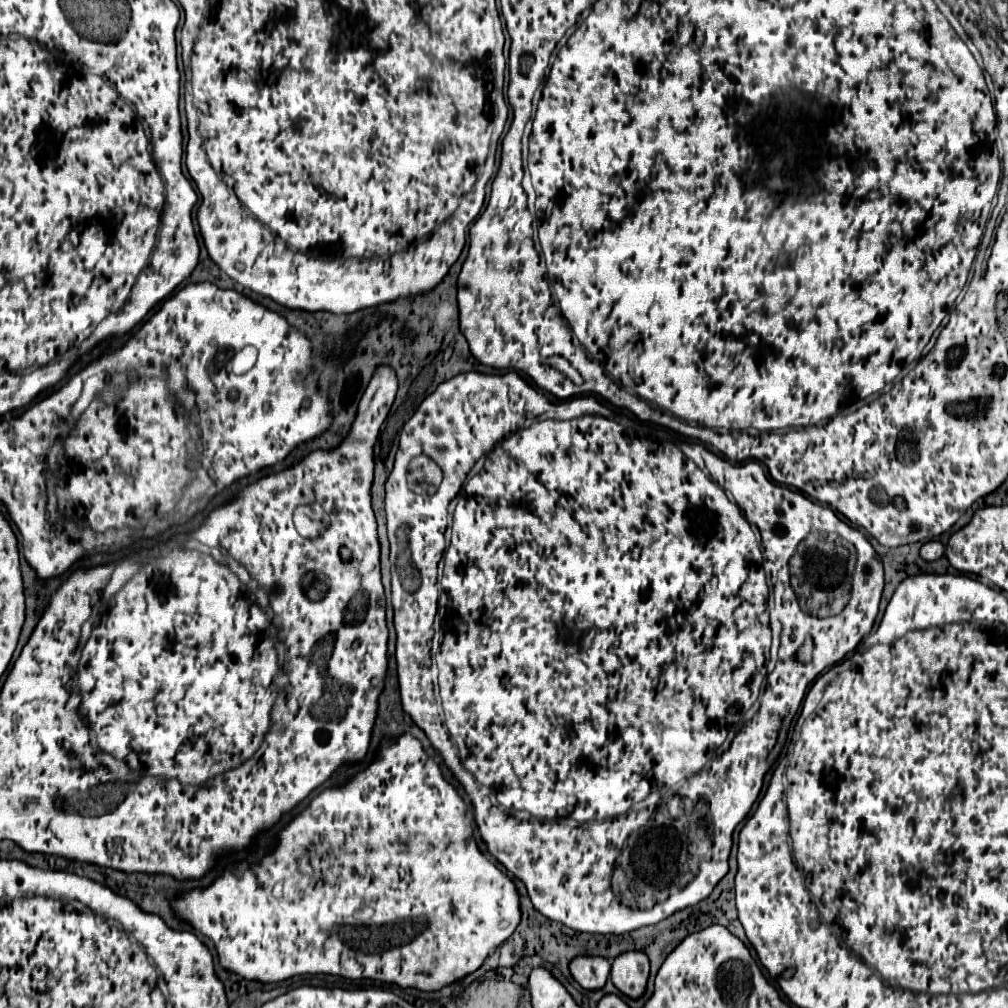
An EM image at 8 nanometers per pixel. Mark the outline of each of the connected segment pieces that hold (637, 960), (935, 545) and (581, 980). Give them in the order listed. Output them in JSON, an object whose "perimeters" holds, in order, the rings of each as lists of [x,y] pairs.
{"perimeters":[[[[622,954],[612,964],[612,984],[628,998],[636,1000],[646,992],[650,962],[646,954]]],[[[926,542],[926,544],[922,546],[922,550],[920,550],[920,556],[922,556],[924,560],[928,560],[928,562],[938,560],[938,558],[944,556],[944,546],[942,546],[940,542]]],[[[598,956],[574,958],[570,962],[570,972],[584,990],[602,990],[610,976],[610,962]]]]}

